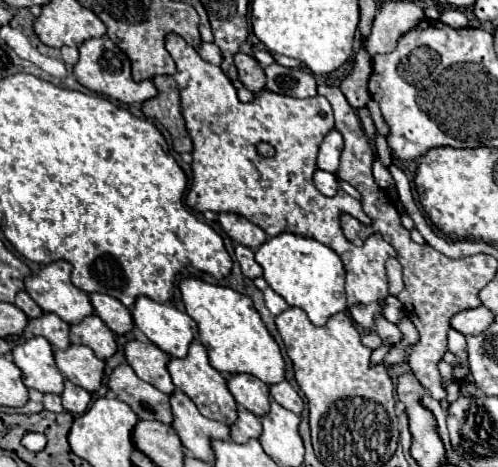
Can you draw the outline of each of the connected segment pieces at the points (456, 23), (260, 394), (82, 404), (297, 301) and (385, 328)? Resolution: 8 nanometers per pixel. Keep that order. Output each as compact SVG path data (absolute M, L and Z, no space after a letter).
M447 9L447 11L443 11L441 21L443 21L445 25L453 27L453 29L463 29L463 27L469 25L467 15L465 15L463 11L459 11L459 9Z
M231 375L227 377L227 387L235 397L237 405L263 417L269 409L269 389L263 381L253 375Z
M65 381L65 389L61 393L61 401L63 401L65 411L71 411L71 413L79 413L81 415L81 413L87 411L87 405L91 401L91 395L83 387L77 387L71 381Z
M281 233L267 239L257 251L255 261L263 267L267 285L285 299L289 307L299 307L307 313L313 325L325 325L327 319L347 309L345 303L345 269L339 255L315 239Z
M379 315L377 319L375 319L375 327L377 327L377 333L379 333L379 337L383 339L383 343L387 343L387 345L397 345L397 343L401 343L401 331L397 329L397 325L393 325L393 323L389 323L383 315Z

